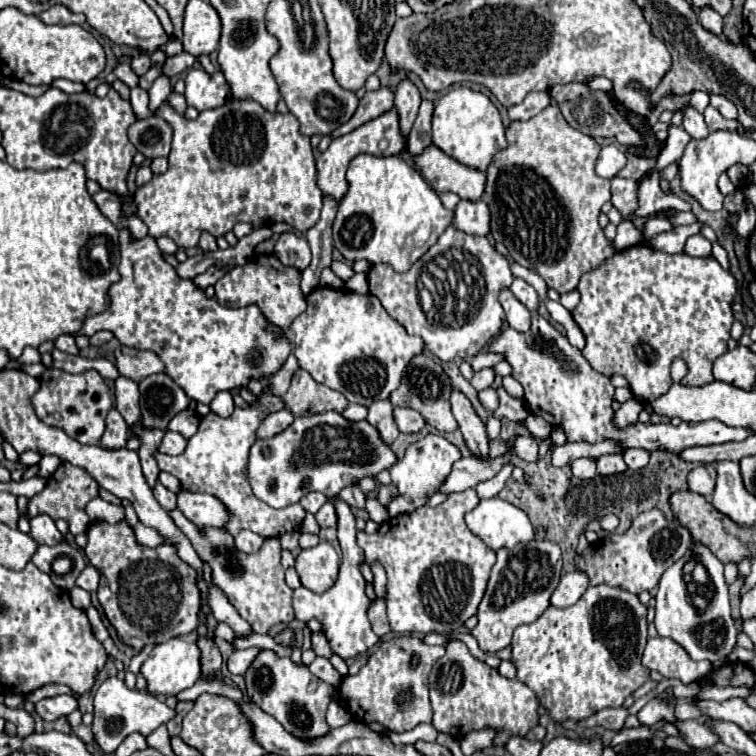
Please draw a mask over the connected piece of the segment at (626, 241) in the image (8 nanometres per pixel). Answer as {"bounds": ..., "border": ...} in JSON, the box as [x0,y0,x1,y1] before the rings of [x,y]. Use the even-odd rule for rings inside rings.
{"bounds":[613,224,643,248],"border":[[[619,224],[619,236],[613,240],[615,248],[629,248],[629,246],[637,246],[641,242],[643,234],[637,228],[631,228],[631,224]]]}

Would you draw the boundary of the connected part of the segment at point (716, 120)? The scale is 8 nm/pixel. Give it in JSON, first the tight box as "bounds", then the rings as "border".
{"bounds":[705,106,739,132],"border":[[[707,106],[707,108],[705,108],[705,122],[707,122],[709,132],[715,132],[715,130],[731,130],[731,132],[733,132],[733,130],[737,130],[737,126],[739,126],[739,122],[723,118],[713,106]]]}

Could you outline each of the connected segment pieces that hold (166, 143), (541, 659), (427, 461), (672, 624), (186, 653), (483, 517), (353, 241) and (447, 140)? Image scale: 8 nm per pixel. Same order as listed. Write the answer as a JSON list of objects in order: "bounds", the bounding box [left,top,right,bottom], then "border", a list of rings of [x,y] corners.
[{"bounds":[129,118,171,160],"border":[[[145,118],[129,126],[129,142],[149,160],[157,156],[169,156],[171,150],[171,126],[163,118]]]},{"bounds":[511,584,649,720],"border":[[[599,584],[599,586],[589,586],[587,592],[579,598],[577,604],[573,604],[569,608],[551,608],[549,606],[547,612],[543,612],[535,622],[515,628],[511,646],[513,646],[513,662],[517,666],[517,680],[527,684],[537,694],[541,704],[551,712],[551,718],[553,720],[565,720],[565,718],[585,720],[585,718],[593,716],[595,712],[599,712],[603,708],[619,708],[627,696],[631,696],[641,684],[645,684],[649,680],[649,670],[641,664],[645,642],[647,642],[647,606],[641,604],[639,598],[635,594],[631,594],[631,592],[627,592],[627,590],[613,588],[613,586],[607,586],[607,584]]]},{"bounds":[389,434,461,516],"border":[[[427,434],[425,438],[413,442],[407,446],[405,456],[397,460],[391,466],[391,480],[397,486],[397,492],[401,494],[399,500],[393,500],[389,504],[389,516],[399,516],[399,514],[409,514],[423,506],[433,492],[437,492],[439,484],[447,478],[447,472],[451,472],[453,462],[461,458],[461,452],[443,436],[439,434]]]},{"bounds":[655,542,737,688],"border":[[[695,542],[671,568],[665,570],[655,600],[655,628],[659,636],[675,640],[695,660],[709,660],[711,670],[703,676],[699,686],[711,688],[715,670],[727,666],[727,656],[737,644],[737,628],[731,618],[723,562],[707,546]]]},{"bounds":[141,638,201,696],"border":[[[171,638],[151,650],[141,666],[141,674],[147,680],[147,692],[155,696],[175,696],[201,678],[201,650],[193,638]]]},{"bounds":[465,498,533,550],"border":[[[487,498],[465,514],[467,528],[479,536],[491,550],[513,548],[521,542],[533,540],[533,526],[523,510],[501,500]]]},{"bounds":[333,154,453,272],"border":[[[359,154],[349,162],[347,170],[349,192],[339,204],[337,218],[333,222],[333,244],[345,256],[345,260],[367,260],[369,264],[389,264],[397,272],[407,272],[415,260],[419,260],[445,232],[453,220],[453,212],[447,210],[427,180],[409,166],[401,156],[371,156]]]},{"bounds":[433,86,507,170],"border":[[[457,86],[435,102],[433,144],[441,148],[447,156],[455,158],[457,162],[469,168],[487,170],[493,156],[507,146],[505,126],[501,122],[497,108],[485,94],[473,92],[467,86]]]}]

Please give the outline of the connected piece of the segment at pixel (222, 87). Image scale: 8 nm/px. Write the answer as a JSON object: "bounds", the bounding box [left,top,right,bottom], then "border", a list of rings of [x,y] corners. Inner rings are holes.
{"bounds":[185,70,229,112],"border":[[[189,70],[185,84],[187,84],[185,90],[187,104],[195,106],[199,112],[219,108],[229,100],[227,80],[221,72],[207,74],[205,70]]]}

